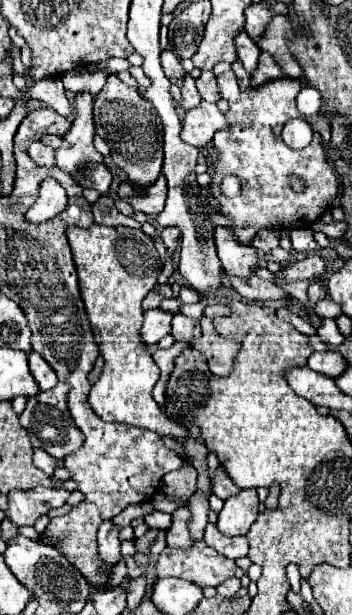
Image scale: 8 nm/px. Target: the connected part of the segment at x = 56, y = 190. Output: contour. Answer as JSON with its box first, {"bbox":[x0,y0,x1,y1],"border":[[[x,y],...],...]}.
{"bbox":[26,178,68,224],"border":[[[46,178],[40,186],[40,196],[36,200],[36,204],[26,212],[26,218],[34,224],[46,222],[50,218],[54,218],[56,214],[60,214],[66,208],[68,196],[66,190],[52,178]]]}

